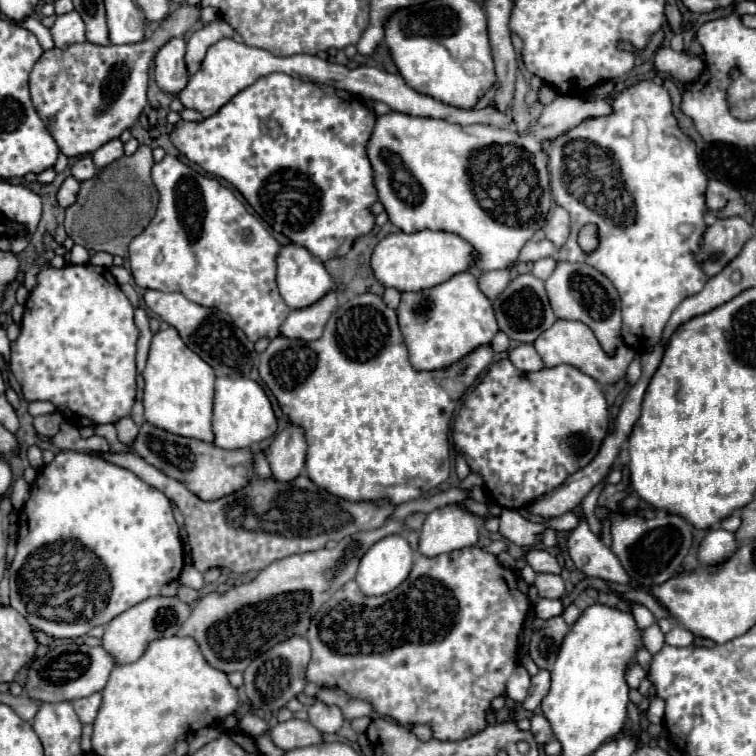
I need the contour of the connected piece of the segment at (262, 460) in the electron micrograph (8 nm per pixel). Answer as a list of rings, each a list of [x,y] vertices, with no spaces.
[[[262,451],[254,453],[254,469],[256,469],[256,475],[262,477],[262,479],[266,479],[266,477],[272,475],[270,467],[268,467],[268,461],[266,461],[266,457],[264,457]]]

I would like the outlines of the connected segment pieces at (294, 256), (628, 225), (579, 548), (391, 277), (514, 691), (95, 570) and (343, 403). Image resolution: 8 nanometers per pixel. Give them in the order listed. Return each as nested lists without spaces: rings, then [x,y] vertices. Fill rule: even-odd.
[[[288,243],[282,245],[278,251],[278,269],[276,269],[276,283],[278,283],[278,291],[282,295],[282,299],[286,301],[286,305],[290,309],[300,309],[300,307],[308,307],[312,303],[316,303],[324,293],[336,289],[330,273],[326,271],[326,267],[314,259],[314,255],[296,243]]]
[[[642,79],[614,93],[610,97],[610,107],[610,115],[586,119],[550,141],[548,169],[552,197],[572,219],[570,239],[558,249],[556,259],[588,263],[612,281],[622,299],[622,337],[632,349],[646,351],[646,347],[654,347],[662,341],[664,327],[674,309],[686,297],[700,293],[708,281],[694,261],[694,253],[706,229],[704,191],[708,179],[700,169],[694,141],[680,131],[672,115],[672,101],[664,87]],[[588,223],[596,225],[600,235],[598,247],[592,253],[584,253],[578,245],[580,229]]]
[[[580,519],[578,527],[574,531],[570,531],[566,535],[566,549],[574,561],[574,565],[588,577],[598,577],[598,579],[604,579],[604,581],[610,581],[610,583],[620,583],[620,585],[636,585],[636,587],[642,587],[638,585],[624,569],[622,569],[622,563],[618,561],[618,557],[612,553],[610,547],[606,547],[598,535],[594,535],[588,527],[588,523],[584,519]]]
[[[428,229],[418,233],[398,231],[376,245],[370,263],[376,279],[384,287],[394,287],[398,291],[422,291],[440,285],[456,273],[462,273],[472,267],[474,249],[470,249],[470,245],[466,245],[466,241],[462,241],[462,237],[458,237],[456,233]]]
[[[518,665],[512,677],[508,679],[506,697],[510,697],[516,703],[522,703],[528,697],[528,691],[530,691],[530,675],[522,665]]]
[[[60,451],[56,455],[56,459],[46,465],[36,481],[32,483],[32,489],[30,489],[30,499],[26,501],[24,509],[22,509],[22,521],[20,521],[20,529],[18,529],[18,543],[16,543],[16,555],[12,559],[12,569],[10,569],[10,605],[22,613],[28,623],[32,627],[36,627],[38,631],[44,631],[46,635],[50,637],[56,637],[56,639],[74,639],[74,637],[82,637],[86,635],[92,627],[96,625],[106,625],[110,623],[114,617],[118,617],[118,613],[124,613],[126,609],[134,607],[136,603],[148,599],[148,597],[154,597],[160,593],[162,585],[174,581],[180,571],[182,571],[182,565],[184,565],[184,547],[182,547],[182,539],[180,539],[180,533],[178,533],[178,525],[176,525],[176,519],[174,519],[174,511],[172,511],[172,503],[166,495],[162,495],[158,489],[146,485],[140,477],[136,477],[132,471],[124,469],[124,467],[118,467],[118,465],[112,465],[96,455],[86,455],[86,453],[78,453],[78,451]],[[78,547],[84,547],[84,549],[90,549],[94,555],[92,555],[92,561],[94,557],[100,561],[94,561],[90,563],[88,561],[88,553],[86,553],[86,559],[78,557]]]
[[[364,293],[364,295],[348,297],[346,301],[342,301],[338,305],[338,309],[332,313],[330,321],[326,323],[322,337],[316,339],[316,341],[298,341],[298,339],[290,339],[290,337],[282,337],[282,335],[272,339],[268,349],[264,353],[260,353],[258,371],[260,371],[260,377],[266,383],[266,387],[278,399],[280,409],[288,417],[288,421],[292,425],[302,425],[302,429],[306,429],[306,443],[308,443],[306,473],[308,473],[308,477],[318,487],[326,489],[328,493],[334,493],[336,497],[348,499],[348,501],[380,501],[380,499],[390,499],[392,503],[400,505],[400,503],[418,499],[422,491],[428,491],[428,489],[432,489],[432,487],[436,487],[436,485],[440,485],[442,481],[448,479],[448,475],[450,475],[450,445],[448,445],[448,425],[450,425],[450,419],[452,419],[454,409],[456,409],[460,397],[464,395],[464,391],[470,385],[474,385],[478,375],[492,363],[492,355],[494,355],[492,345],[480,345],[478,349],[474,349],[472,353],[468,353],[466,357],[462,357],[460,361],[456,361],[454,365],[450,365],[446,369],[418,371],[408,361],[408,351],[406,351],[406,345],[404,345],[404,339],[402,339],[402,333],[400,333],[398,321],[396,321],[396,309],[390,309],[384,303],[382,297],[378,297],[374,293]]]

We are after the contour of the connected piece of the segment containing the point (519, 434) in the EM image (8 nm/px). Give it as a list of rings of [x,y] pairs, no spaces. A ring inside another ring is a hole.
[[[510,359],[492,363],[486,377],[462,403],[452,429],[454,451],[484,479],[492,501],[504,509],[524,509],[562,484],[578,467],[586,467],[608,433],[608,405],[602,385],[572,365],[544,367],[534,373],[520,371]]]

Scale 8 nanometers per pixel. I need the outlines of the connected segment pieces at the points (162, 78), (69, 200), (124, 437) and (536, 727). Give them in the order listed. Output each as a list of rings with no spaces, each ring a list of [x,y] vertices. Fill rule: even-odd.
[[[174,37],[166,45],[162,45],[162,49],[158,49],[154,57],[158,87],[174,95],[180,89],[184,89],[188,83],[188,71],[184,65],[184,49],[186,49],[184,39]]]
[[[72,175],[66,177],[66,181],[62,183],[62,187],[60,187],[60,191],[58,191],[58,203],[60,203],[62,207],[70,207],[70,205],[76,201],[78,189],[80,189],[80,181],[76,181]]]
[[[122,417],[114,425],[116,425],[116,431],[118,431],[118,439],[124,445],[130,445],[132,439],[136,437],[136,433],[138,433],[138,425],[132,421],[132,417]]]
[[[534,715],[532,717],[532,735],[534,735],[534,739],[540,743],[540,745],[546,745],[552,737],[554,737],[554,733],[552,733],[552,729],[550,729],[550,723],[548,723],[548,719],[544,717],[544,715]]]

